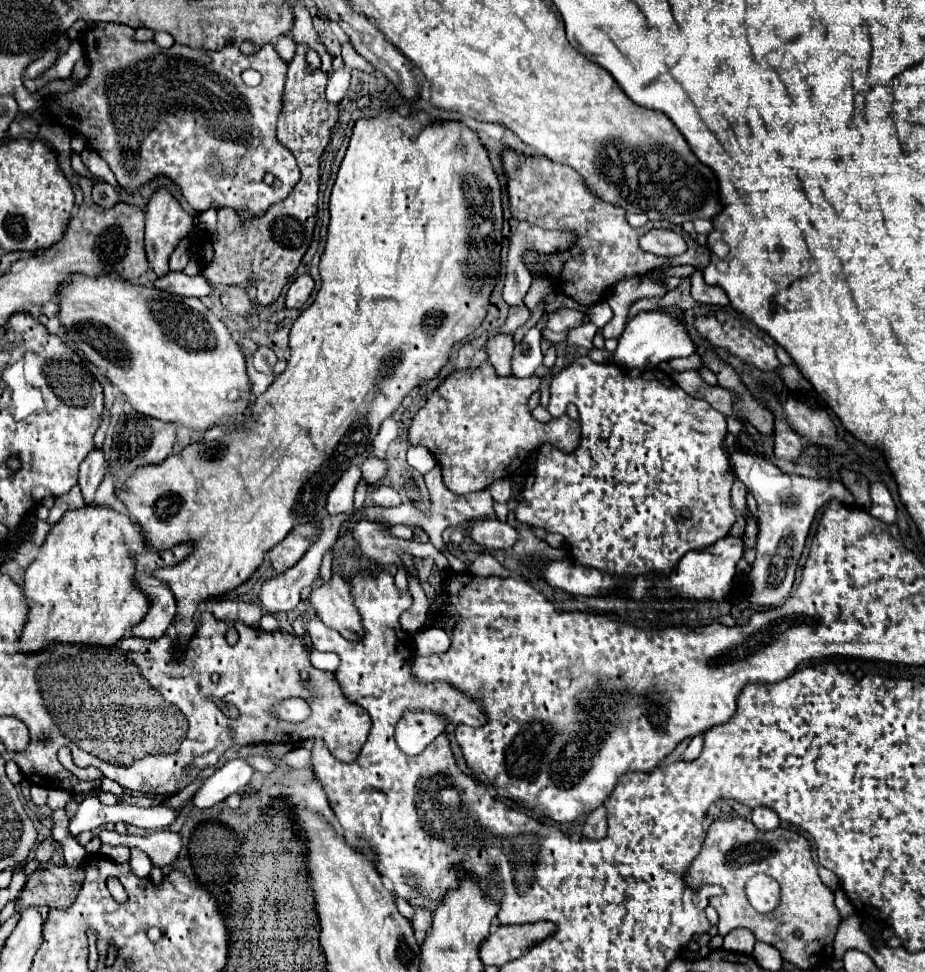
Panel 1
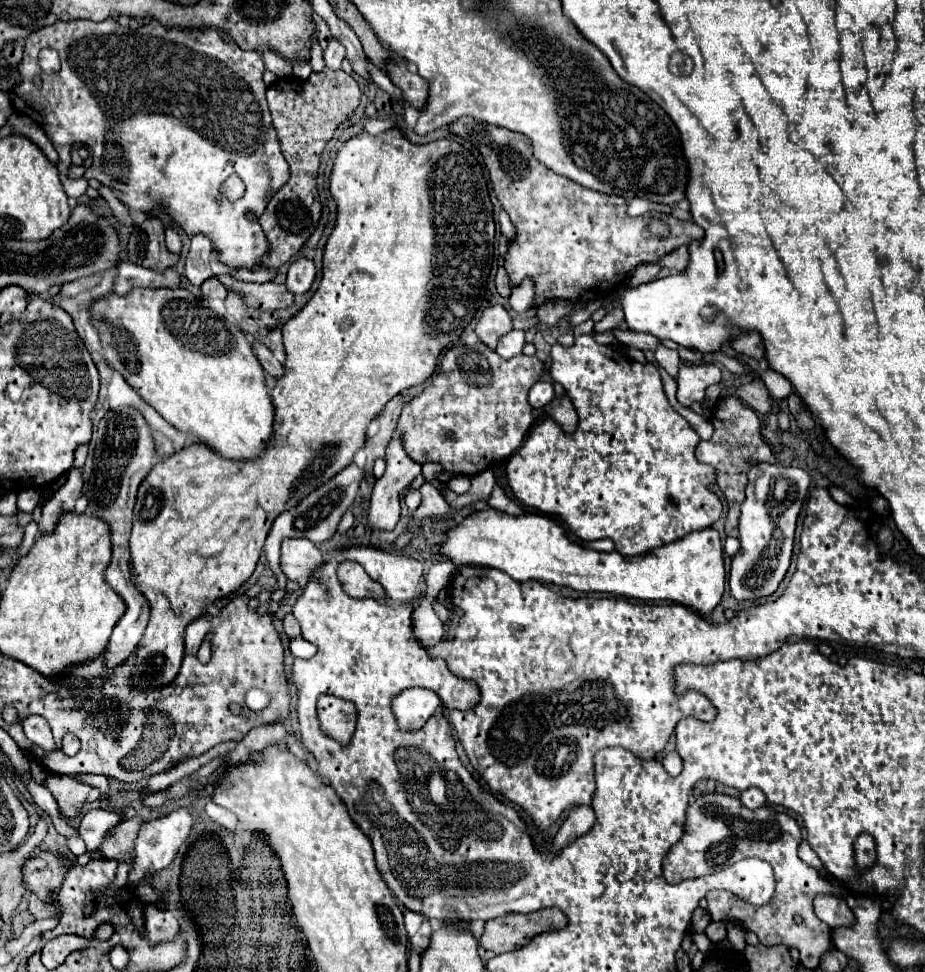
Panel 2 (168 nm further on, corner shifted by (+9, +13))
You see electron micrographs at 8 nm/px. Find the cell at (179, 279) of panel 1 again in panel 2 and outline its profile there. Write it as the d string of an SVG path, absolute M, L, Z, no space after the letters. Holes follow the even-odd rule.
M121 262L113 292L123 296L135 286L143 286L143 288L175 288L179 284L181 284L181 280L179 280L179 272L175 268L167 268L167 272L151 272L147 268L137 266L137 264Z

